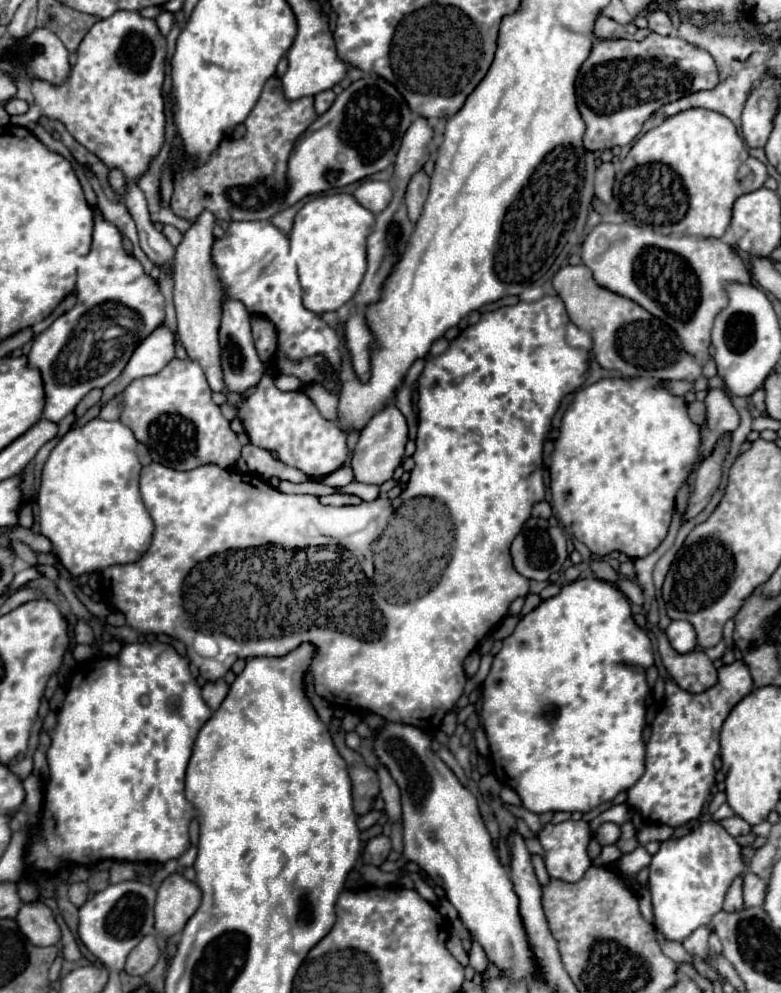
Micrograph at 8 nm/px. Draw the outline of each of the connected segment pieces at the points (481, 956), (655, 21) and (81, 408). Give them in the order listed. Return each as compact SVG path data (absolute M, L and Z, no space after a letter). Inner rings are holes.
M476 940L472 942L472 950L470 950L470 966L472 966L474 972L478 972L478 974L484 974L484 972L486 972L486 966L488 966L486 954L482 952L482 946L480 946Z
M656 10L648 16L648 28L656 34L662 34L662 36L672 34L672 22L670 22L668 14L662 12L662 10Z
M94 388L94 390L90 390L80 402L78 402L78 406L76 406L76 416L82 416L88 408L92 408L94 404L98 404L100 402L100 396L102 396L102 392L98 390L98 388Z

